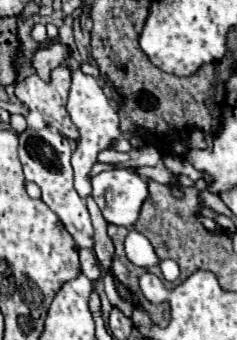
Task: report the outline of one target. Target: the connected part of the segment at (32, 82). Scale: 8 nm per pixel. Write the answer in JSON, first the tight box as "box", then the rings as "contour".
{"box":[16,65,80,141],"contour":[[[60,65],[56,67],[56,71],[52,71],[52,79],[48,83],[44,83],[38,75],[30,75],[18,81],[16,97],[24,105],[28,105],[28,109],[40,111],[44,121],[56,127],[64,137],[76,141],[80,139],[80,133],[76,131],[76,125],[66,111],[70,81],[70,69],[66,65]]]}

